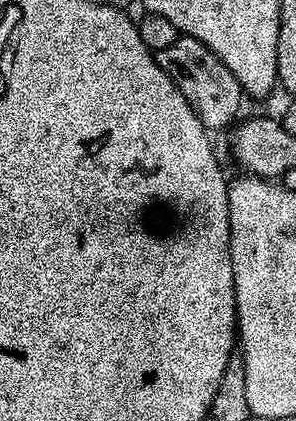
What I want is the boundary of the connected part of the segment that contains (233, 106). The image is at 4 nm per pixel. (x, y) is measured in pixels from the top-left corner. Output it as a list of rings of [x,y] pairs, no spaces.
[[[180,35],[173,46],[165,46],[165,50],[155,53],[157,66],[173,78],[173,86],[185,94],[185,102],[193,106],[193,114],[201,118],[201,122],[209,130],[215,128],[230,129],[240,119],[239,111],[243,108],[245,93],[243,87],[233,78],[233,70],[205,46],[205,42],[197,42],[197,38]]]

